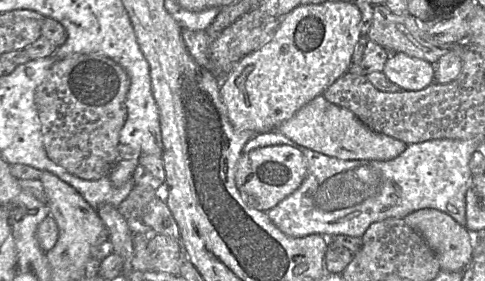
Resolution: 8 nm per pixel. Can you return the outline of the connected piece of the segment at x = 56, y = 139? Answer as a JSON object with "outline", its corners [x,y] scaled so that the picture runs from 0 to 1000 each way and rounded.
{"outline":[[[151,192],[115,217],[72,331],[72,370],[85,434],[91,527],[105,573],[144,619],[175,641],[225,623],[241,573],[245,477],[262,413],[260,342],[268,278],[254,238],[208,192]]]}

